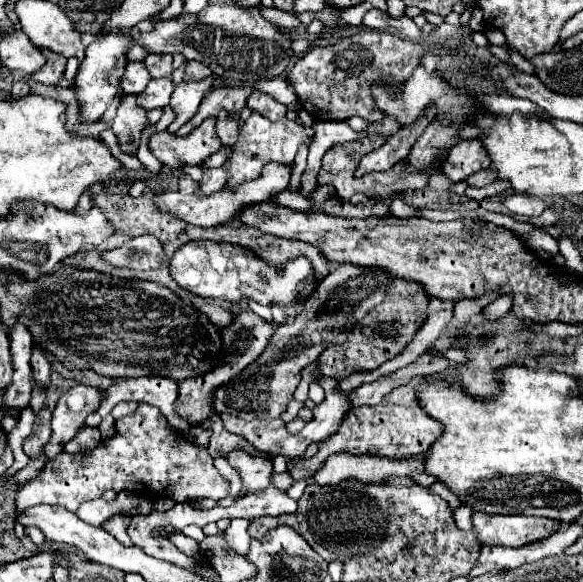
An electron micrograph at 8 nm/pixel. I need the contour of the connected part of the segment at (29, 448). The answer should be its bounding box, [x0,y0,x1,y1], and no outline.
[23,426,51,458]

